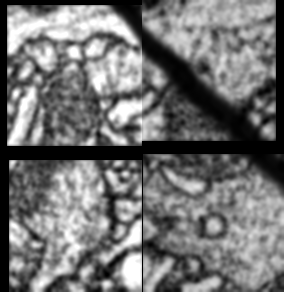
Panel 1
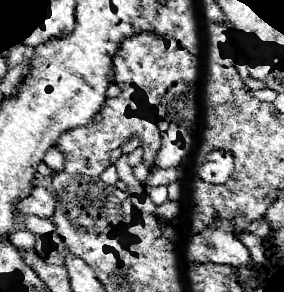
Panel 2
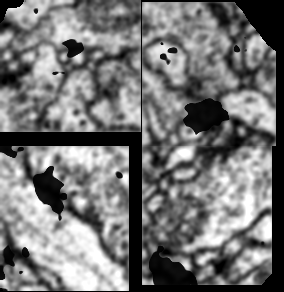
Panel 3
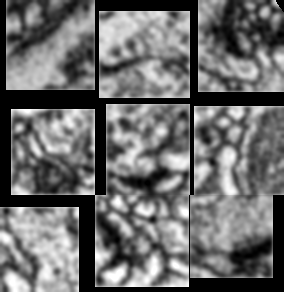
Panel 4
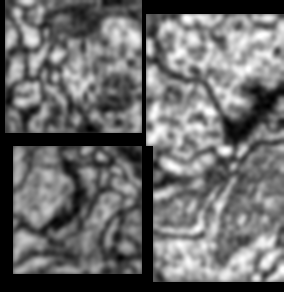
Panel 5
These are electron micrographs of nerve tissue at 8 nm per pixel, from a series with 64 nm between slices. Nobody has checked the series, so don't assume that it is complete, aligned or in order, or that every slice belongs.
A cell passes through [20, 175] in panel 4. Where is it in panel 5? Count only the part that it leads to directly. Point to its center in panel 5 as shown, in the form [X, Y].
[28, 94]

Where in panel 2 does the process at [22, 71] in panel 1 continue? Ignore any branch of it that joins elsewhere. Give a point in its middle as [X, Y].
[37, 225]

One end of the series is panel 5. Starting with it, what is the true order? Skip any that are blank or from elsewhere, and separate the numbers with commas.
5, 4, 3, 2, 1

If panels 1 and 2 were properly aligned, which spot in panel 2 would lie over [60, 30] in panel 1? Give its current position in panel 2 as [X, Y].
[16, 166]

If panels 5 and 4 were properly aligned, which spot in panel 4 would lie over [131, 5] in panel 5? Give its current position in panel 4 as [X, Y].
[70, 38]

